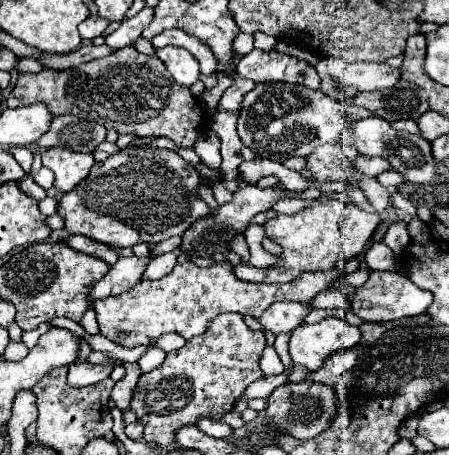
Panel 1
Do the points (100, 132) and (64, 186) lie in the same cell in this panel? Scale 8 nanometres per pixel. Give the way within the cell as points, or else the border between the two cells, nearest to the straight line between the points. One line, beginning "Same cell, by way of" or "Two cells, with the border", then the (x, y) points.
Two cells, with the border (41, 151), (44, 149), (59, 147), (62, 149), (73, 150), (73, 152), (87, 153), (93, 155)

